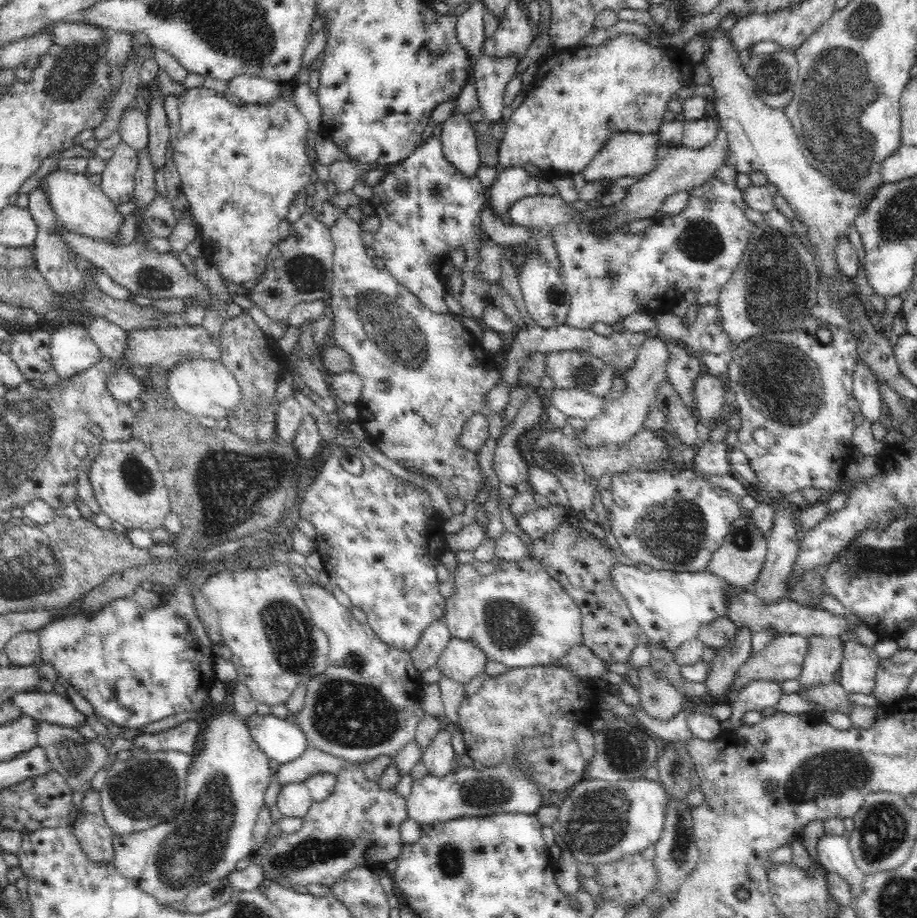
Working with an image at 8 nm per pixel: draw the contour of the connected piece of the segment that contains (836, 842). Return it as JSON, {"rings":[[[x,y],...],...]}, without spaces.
{"rings":[[[824,834],[817,842],[819,863],[828,873],[838,873],[850,883],[852,901],[861,891],[864,874],[855,863],[848,839],[834,834]]]}

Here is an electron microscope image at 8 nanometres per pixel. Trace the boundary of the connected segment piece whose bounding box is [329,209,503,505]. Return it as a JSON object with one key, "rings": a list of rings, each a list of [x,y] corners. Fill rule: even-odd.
{"rings":[[[344,209],[338,213],[337,219],[333,225],[329,226],[331,237],[334,241],[334,262],[333,262],[333,285],[331,288],[331,307],[333,310],[333,326],[331,335],[336,341],[335,345],[350,355],[353,362],[353,371],[362,379],[362,394],[360,400],[355,402],[358,409],[358,418],[355,420],[366,432],[369,442],[379,448],[386,457],[394,460],[405,469],[416,469],[416,473],[422,475],[426,480],[435,483],[440,487],[446,497],[454,500],[460,498],[465,505],[477,504],[478,493],[485,490],[485,481],[487,480],[484,472],[478,466],[478,454],[476,451],[468,450],[460,445],[460,434],[464,428],[465,422],[477,412],[482,413],[493,426],[499,427],[502,424],[503,412],[494,413],[486,405],[486,394],[494,388],[499,381],[499,372],[497,362],[494,356],[486,352],[481,345],[481,339],[474,336],[458,318],[450,313],[434,312],[426,308],[414,293],[411,293],[404,285],[400,284],[386,269],[378,270],[373,264],[373,258],[369,258],[366,253],[366,247],[362,244],[360,236],[363,231],[358,222],[354,221]]]}

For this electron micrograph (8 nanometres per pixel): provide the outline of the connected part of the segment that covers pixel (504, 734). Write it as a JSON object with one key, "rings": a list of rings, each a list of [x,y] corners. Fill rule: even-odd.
{"rings":[[[556,664],[511,668],[496,677],[486,677],[479,690],[465,695],[457,710],[463,732],[466,753],[484,766],[501,765],[512,759],[522,759],[522,769],[543,789],[566,794],[585,776],[586,761],[579,749],[574,732],[582,721],[591,723],[598,718],[600,688]]]}

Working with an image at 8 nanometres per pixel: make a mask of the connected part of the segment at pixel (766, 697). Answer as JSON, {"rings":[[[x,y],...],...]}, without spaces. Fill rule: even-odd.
{"rings":[[[751,680],[737,693],[735,701],[731,705],[732,718],[726,722],[720,721],[724,732],[736,730],[745,712],[749,710],[762,711],[764,708],[774,708],[783,695],[777,682],[766,680]]]}

